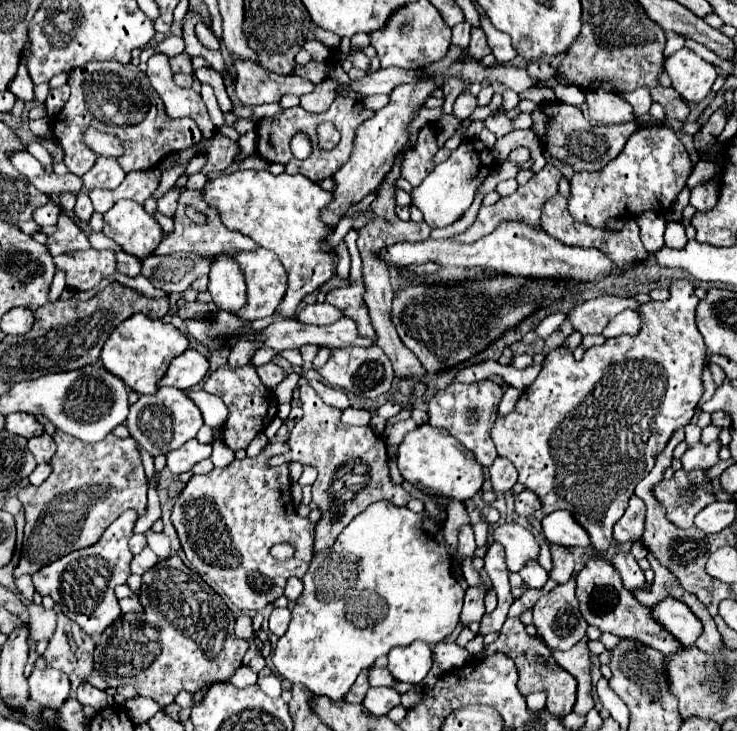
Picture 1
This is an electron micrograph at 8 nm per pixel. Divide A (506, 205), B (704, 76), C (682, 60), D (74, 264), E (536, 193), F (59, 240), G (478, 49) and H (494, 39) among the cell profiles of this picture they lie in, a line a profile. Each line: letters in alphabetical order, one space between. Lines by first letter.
A E
B C
D
F
G
H

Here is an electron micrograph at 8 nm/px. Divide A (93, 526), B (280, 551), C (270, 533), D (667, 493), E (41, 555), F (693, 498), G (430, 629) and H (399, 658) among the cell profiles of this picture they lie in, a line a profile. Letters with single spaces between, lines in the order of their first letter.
A E
B
C
D F
G
H

